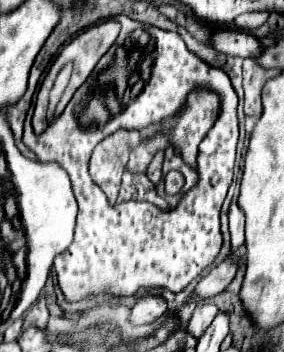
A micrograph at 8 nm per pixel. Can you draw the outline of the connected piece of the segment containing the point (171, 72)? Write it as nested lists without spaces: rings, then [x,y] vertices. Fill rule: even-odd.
[[[118,16],[116,20],[122,24],[122,30],[112,50],[108,50],[100,60],[100,66],[106,68],[98,66],[92,72],[86,84],[78,88],[66,110],[44,130],[44,134],[36,136],[28,120],[24,124],[24,144],[40,162],[56,162],[68,172],[72,192],[80,208],[74,242],[54,258],[58,286],[70,302],[98,292],[132,296],[140,288],[164,288],[170,292],[184,290],[220,252],[220,208],[234,178],[238,96],[226,72],[202,62],[174,32],[136,22],[128,16]],[[104,76],[106,84],[100,80],[102,90],[96,90],[96,80]],[[198,86],[210,86],[210,90],[216,90],[222,98],[220,118],[200,144],[198,184],[182,196],[174,210],[168,212],[138,200],[110,206],[104,192],[88,174],[88,160],[96,144],[116,130],[142,130],[148,124],[158,124],[164,118],[178,114],[188,92]],[[100,92],[104,92],[102,108],[88,104],[88,100]]]

